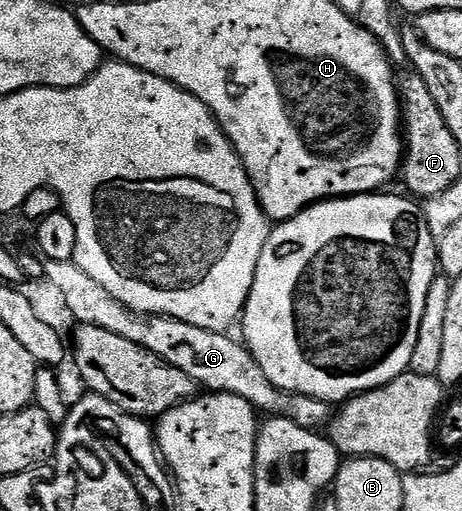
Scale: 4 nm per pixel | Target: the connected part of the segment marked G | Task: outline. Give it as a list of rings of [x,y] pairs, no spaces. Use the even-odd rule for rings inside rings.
[[[42,261],[45,280],[54,284],[62,301],[74,312],[78,325],[104,327],[112,331],[112,335],[120,335],[120,339],[128,339],[128,343],[136,343],[157,357],[162,357],[172,367],[180,367],[184,375],[188,375],[203,390],[215,393],[231,393],[244,399],[255,409],[270,417],[283,417],[292,420],[302,428],[322,431],[329,426],[332,416],[332,405],[329,401],[321,401],[312,395],[289,393],[277,389],[260,371],[260,363],[250,354],[241,340],[233,341],[226,331],[196,327],[192,323],[184,323],[175,317],[155,317],[145,313],[133,313],[124,307],[92,275],[80,271],[73,261]],[[266,412],[266,413],[265,413]]]

